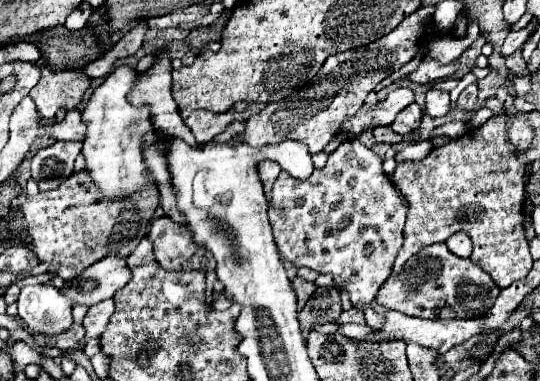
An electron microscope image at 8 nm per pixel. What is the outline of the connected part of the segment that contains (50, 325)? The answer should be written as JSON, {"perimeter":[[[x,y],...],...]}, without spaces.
{"perimeter":[[[48,284],[24,286],[18,296],[18,316],[40,336],[60,334],[72,324],[72,302]]]}

